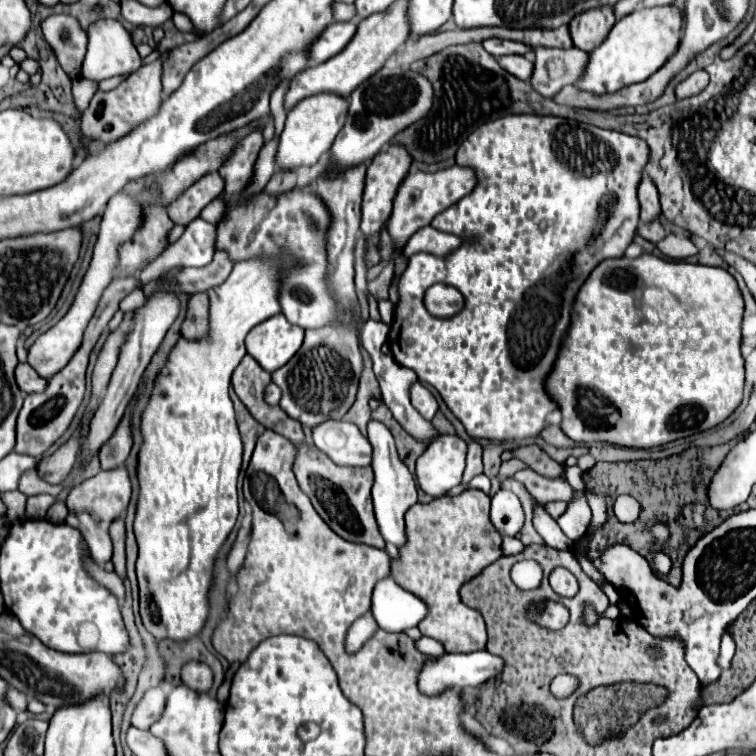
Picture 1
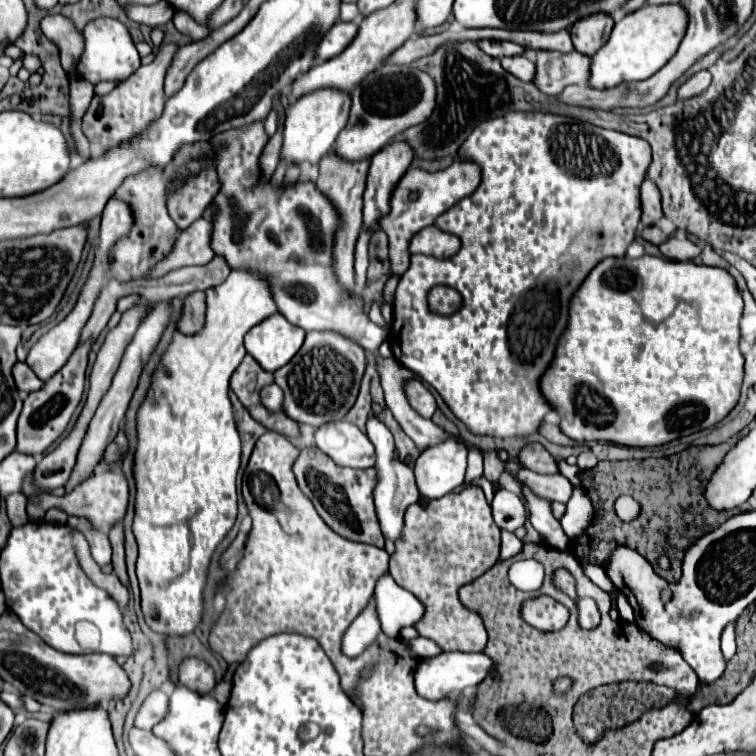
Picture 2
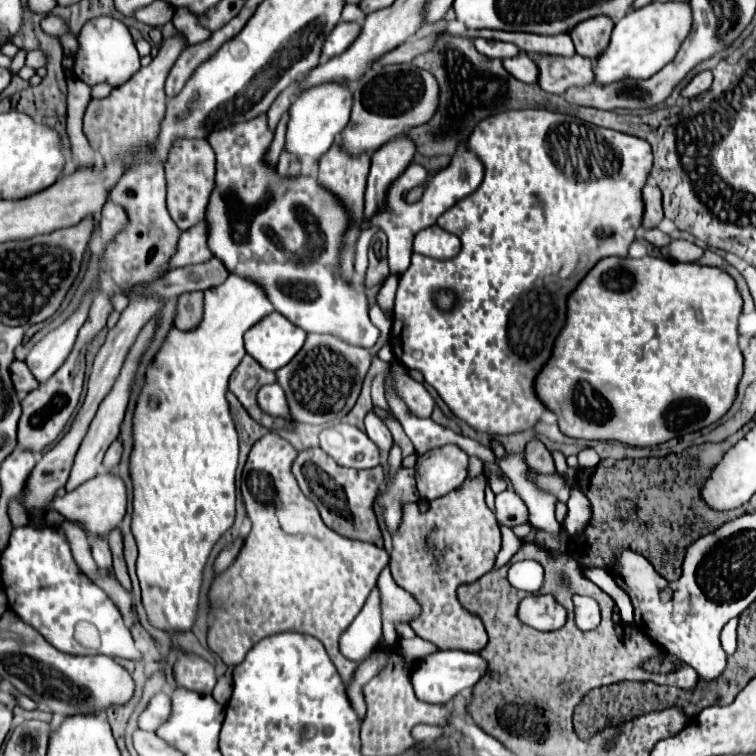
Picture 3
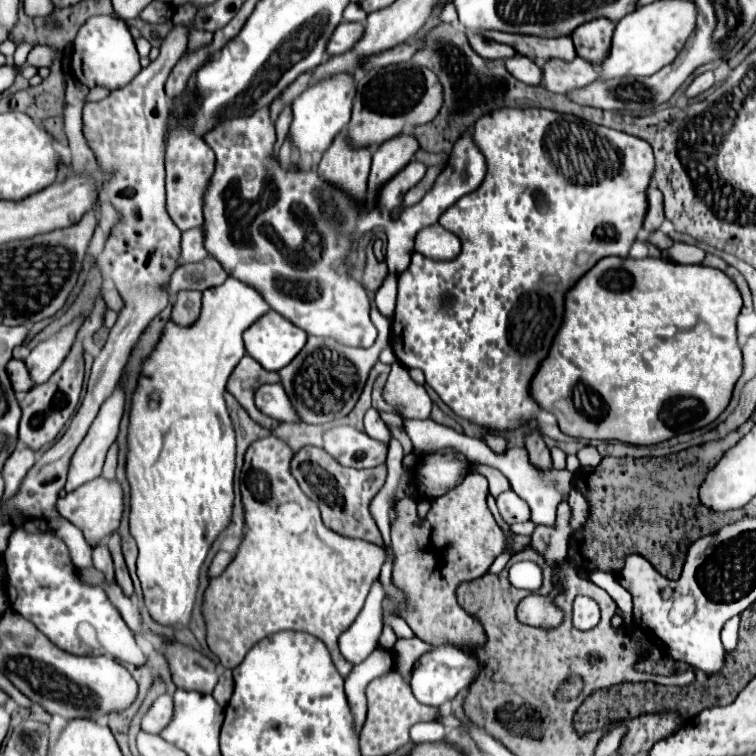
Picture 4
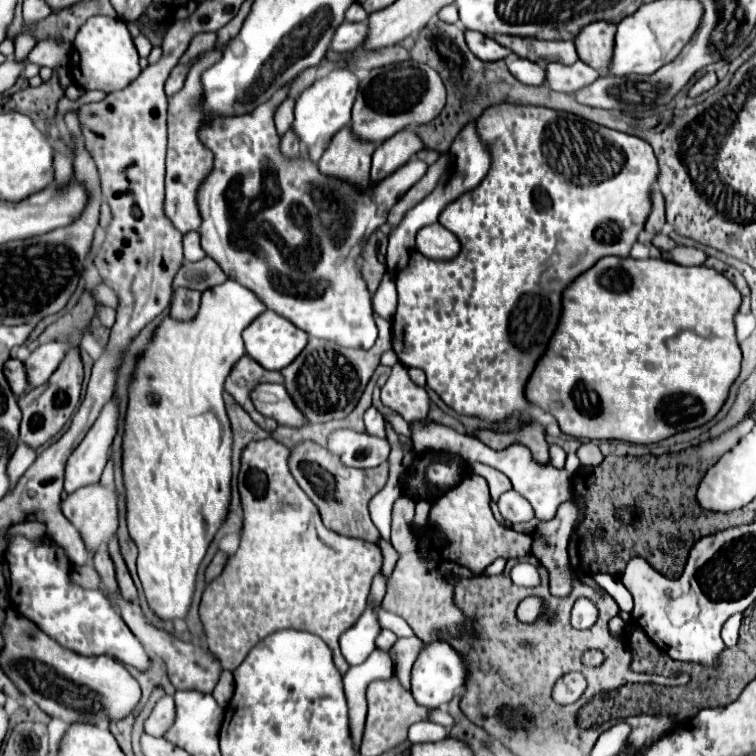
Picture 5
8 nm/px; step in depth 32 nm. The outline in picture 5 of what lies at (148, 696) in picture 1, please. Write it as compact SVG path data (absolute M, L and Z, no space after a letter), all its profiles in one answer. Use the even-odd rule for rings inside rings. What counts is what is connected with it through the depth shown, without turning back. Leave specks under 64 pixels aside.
M162 696L150 716L144 722L144 732L150 736L162 736L174 722L174 700L172 696Z

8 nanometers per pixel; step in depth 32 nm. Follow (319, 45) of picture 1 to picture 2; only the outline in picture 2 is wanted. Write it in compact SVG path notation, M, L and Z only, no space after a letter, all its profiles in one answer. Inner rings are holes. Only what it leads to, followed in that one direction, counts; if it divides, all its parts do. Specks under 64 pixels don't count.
M336 22L320 40L320 44L316 46L316 62L326 62L334 56L338 56L348 42L352 42L352 38L358 32L358 24L354 22Z

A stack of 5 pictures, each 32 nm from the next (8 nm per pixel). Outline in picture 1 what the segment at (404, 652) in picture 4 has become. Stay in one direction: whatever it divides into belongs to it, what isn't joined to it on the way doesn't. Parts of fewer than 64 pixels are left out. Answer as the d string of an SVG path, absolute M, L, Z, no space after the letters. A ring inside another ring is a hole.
M422 636L420 640L416 640L416 648L424 654L436 654L436 656L444 656L444 646L438 642L438 640L432 640L432 638L426 638Z

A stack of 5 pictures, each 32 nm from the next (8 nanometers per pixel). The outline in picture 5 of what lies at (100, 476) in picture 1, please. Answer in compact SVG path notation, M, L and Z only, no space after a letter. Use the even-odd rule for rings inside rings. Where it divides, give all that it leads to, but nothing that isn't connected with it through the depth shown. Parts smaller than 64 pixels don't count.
M102 482L88 484L88 486L68 494L66 500L60 502L60 510L80 530L90 552L96 552L98 548L106 546L108 540L118 530L118 492L114 486L104 486Z

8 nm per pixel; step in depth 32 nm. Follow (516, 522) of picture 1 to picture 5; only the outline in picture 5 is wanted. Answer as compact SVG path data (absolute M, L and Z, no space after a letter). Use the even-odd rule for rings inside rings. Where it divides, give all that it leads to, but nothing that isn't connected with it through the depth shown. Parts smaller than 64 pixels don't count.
M508 490L508 492L504 492L500 496L498 508L500 508L500 514L504 516L504 520L508 520L512 524L526 522L526 520L532 520L534 518L534 512L532 512L532 506L528 504L528 500L524 500L514 490Z

